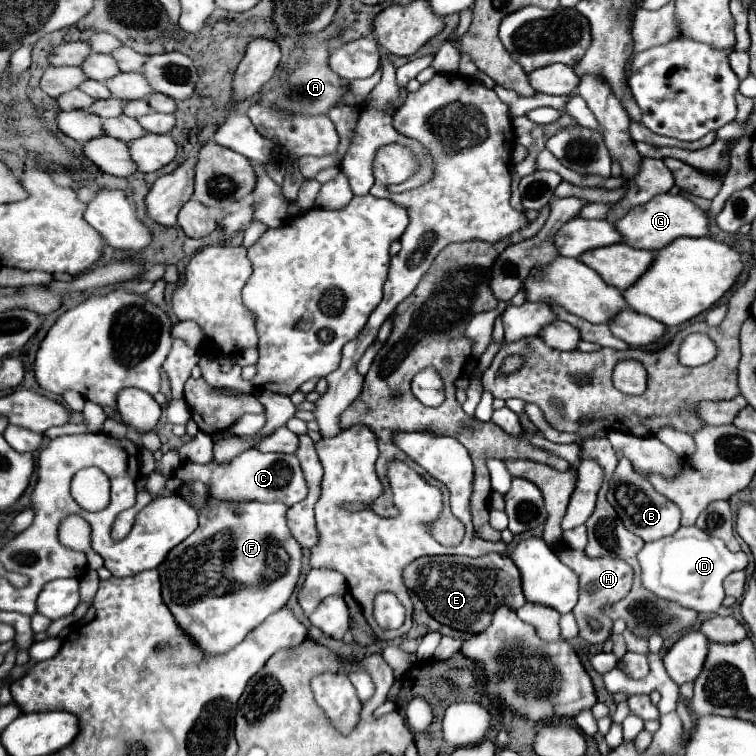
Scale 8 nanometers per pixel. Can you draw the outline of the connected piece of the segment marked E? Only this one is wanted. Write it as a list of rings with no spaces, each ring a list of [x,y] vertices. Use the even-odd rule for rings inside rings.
[[[486,554],[480,558],[424,556],[406,566],[404,584],[420,596],[438,622],[470,634],[484,632],[498,606],[506,604],[508,608],[518,610],[526,602],[520,588],[518,568],[504,554]]]

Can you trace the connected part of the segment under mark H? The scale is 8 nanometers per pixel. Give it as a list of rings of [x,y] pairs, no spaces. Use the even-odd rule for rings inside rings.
[[[564,544],[558,546],[558,548],[554,548],[554,552],[556,552],[556,556],[558,556],[568,568],[572,568],[572,570],[578,574],[578,578],[580,578],[580,600],[578,600],[578,604],[576,604],[574,610],[572,610],[572,614],[576,616],[578,628],[580,628],[580,638],[586,640],[588,644],[602,644],[602,642],[606,642],[606,640],[610,638],[610,634],[612,634],[612,620],[604,614],[604,608],[616,604],[618,600],[622,600],[622,598],[628,594],[628,590],[630,590],[630,586],[632,586],[634,570],[630,570],[630,564],[626,564],[626,562],[624,562],[622,558],[618,558],[618,556],[590,558],[590,556],[586,556],[584,550],[576,550],[576,548],[570,548],[570,546],[564,546]],[[588,616],[594,616],[594,618],[602,624],[602,630],[600,630],[598,634],[590,630],[590,626],[588,626],[588,622],[586,622]]]

